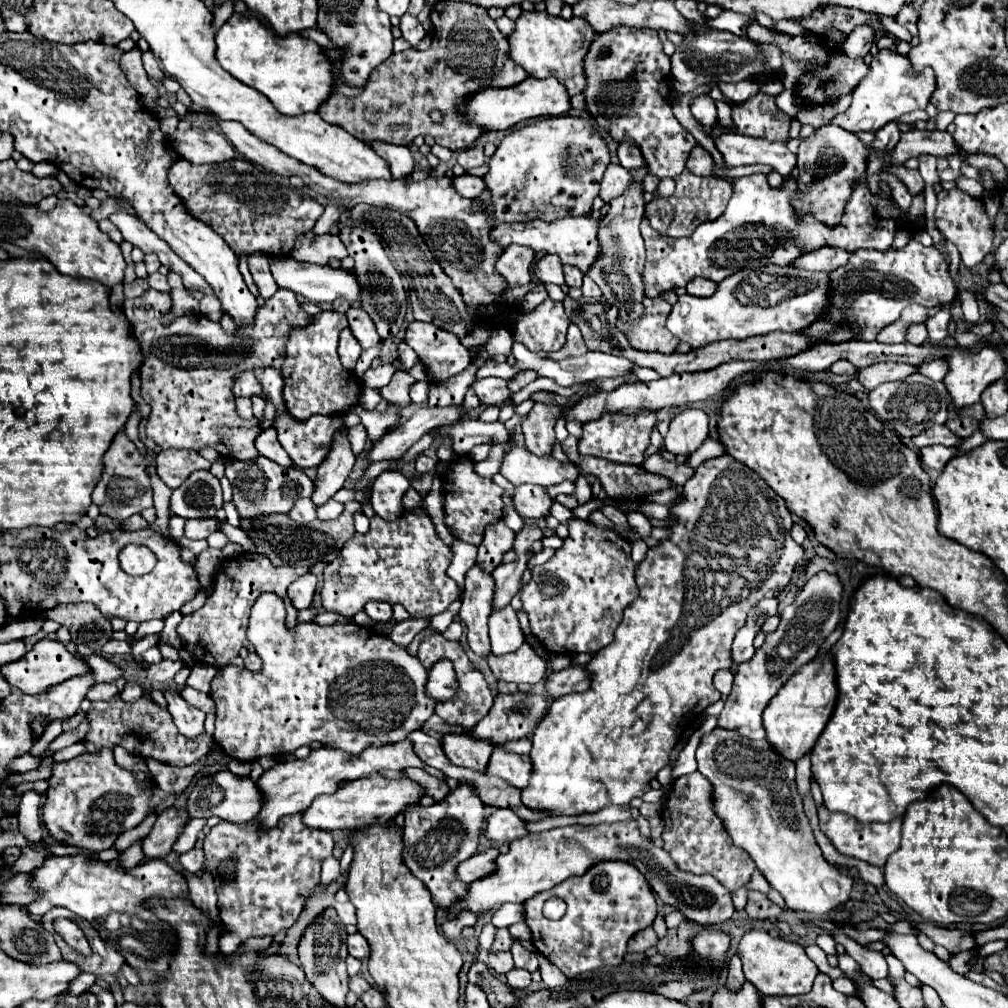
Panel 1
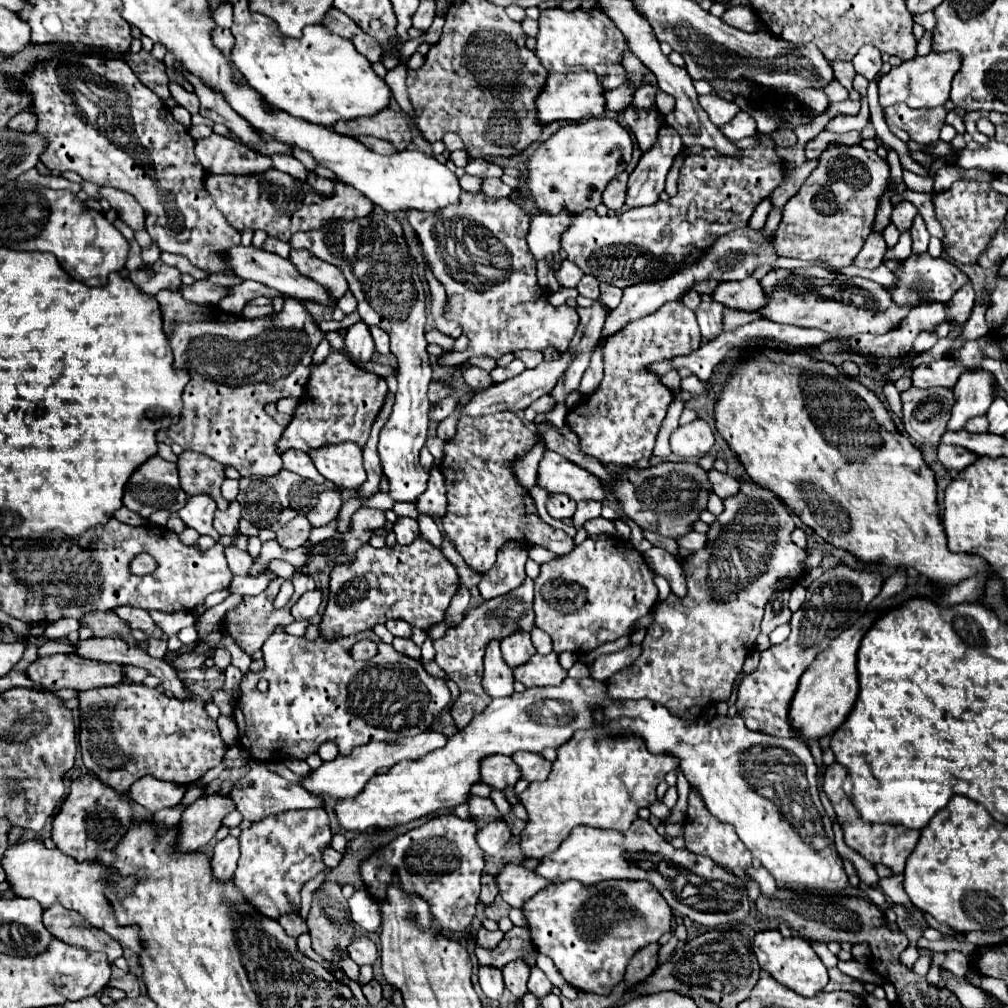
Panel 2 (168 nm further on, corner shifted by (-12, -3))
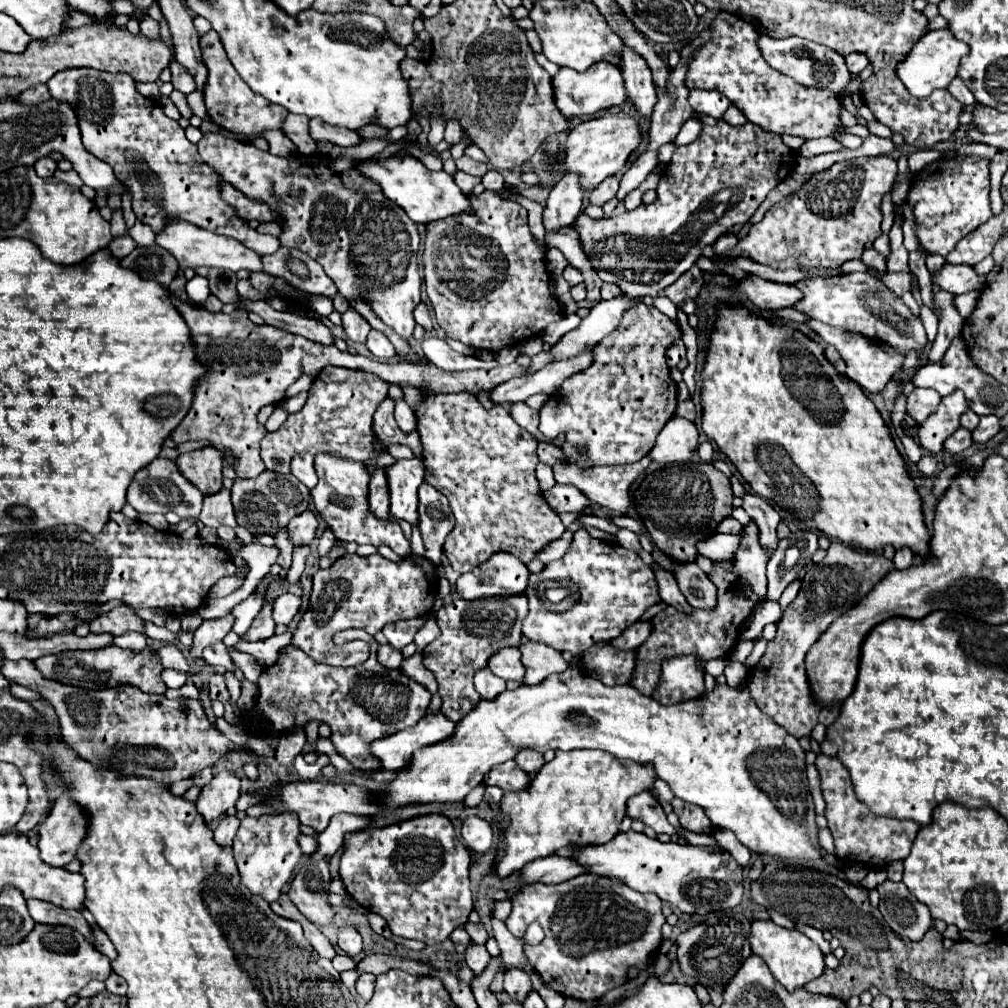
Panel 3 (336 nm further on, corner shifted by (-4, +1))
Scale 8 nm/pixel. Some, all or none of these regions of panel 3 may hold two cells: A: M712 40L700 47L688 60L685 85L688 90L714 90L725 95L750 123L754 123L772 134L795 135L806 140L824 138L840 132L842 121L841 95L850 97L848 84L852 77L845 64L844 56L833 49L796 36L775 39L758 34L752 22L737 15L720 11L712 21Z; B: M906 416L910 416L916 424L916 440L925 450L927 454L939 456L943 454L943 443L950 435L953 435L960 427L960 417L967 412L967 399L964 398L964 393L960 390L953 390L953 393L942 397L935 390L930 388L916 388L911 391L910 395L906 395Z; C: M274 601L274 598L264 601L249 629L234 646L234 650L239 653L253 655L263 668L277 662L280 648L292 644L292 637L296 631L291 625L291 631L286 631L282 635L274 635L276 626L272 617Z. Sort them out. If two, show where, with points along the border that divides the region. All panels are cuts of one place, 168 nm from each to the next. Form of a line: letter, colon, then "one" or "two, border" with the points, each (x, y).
A: two, border (758, 34), (756, 46), (771, 67), (799, 84), (827, 88), (840, 96)
B: two, border (942, 397), (936, 409), (916, 427)
C: two, border (273, 634), (256, 641), (241, 639)

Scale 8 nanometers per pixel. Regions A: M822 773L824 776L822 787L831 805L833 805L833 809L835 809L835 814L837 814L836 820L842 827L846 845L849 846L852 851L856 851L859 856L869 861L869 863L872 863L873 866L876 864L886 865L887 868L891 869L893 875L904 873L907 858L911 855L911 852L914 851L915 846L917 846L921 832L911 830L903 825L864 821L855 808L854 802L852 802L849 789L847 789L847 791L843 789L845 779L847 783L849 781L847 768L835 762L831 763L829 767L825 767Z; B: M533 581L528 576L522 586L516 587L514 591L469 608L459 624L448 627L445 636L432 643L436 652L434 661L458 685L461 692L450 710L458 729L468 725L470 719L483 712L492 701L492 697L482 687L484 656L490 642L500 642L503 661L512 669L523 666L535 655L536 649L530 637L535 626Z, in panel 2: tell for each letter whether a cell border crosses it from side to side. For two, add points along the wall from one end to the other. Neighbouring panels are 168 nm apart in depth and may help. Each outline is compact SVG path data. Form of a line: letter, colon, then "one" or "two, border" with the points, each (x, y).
A: one
B: two, border (529, 634), (513, 633), (499, 641)

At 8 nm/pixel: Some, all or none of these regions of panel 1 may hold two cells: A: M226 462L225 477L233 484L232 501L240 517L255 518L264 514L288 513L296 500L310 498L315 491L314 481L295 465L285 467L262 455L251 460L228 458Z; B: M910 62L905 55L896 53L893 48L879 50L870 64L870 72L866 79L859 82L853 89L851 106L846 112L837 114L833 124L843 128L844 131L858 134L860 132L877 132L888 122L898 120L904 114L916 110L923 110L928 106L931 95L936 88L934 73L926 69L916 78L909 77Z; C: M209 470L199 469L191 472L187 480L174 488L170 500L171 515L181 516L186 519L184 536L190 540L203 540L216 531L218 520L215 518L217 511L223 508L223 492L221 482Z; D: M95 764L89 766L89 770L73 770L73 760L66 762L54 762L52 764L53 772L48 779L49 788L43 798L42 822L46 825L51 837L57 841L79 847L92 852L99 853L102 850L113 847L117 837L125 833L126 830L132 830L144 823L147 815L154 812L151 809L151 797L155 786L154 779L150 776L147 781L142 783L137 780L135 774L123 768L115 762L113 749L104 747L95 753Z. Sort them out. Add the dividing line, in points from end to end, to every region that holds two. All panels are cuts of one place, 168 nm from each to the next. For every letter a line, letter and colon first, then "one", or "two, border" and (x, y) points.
A: one
B: one
C: two, border (214, 517), (200, 518), (186, 519)
D: one

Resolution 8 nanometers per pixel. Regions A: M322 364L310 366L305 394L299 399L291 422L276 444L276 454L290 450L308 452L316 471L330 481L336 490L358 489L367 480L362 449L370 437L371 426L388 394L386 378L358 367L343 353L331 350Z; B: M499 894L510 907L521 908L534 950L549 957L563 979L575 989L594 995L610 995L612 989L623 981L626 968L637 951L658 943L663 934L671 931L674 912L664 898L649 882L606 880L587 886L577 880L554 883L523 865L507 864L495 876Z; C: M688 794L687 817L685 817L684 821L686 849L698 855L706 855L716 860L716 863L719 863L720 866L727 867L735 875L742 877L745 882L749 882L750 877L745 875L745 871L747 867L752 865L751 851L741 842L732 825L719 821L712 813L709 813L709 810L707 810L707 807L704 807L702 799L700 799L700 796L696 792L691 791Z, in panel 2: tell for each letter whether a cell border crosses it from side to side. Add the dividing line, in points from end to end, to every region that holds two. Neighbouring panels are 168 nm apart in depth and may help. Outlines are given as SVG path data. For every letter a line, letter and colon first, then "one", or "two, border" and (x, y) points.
A: two, border (361, 450), (352, 441), (346, 441), (320, 446), (308, 452)
B: two, border (551, 884), (547, 884), (533, 894), (522, 905), (522, 908)
C: one

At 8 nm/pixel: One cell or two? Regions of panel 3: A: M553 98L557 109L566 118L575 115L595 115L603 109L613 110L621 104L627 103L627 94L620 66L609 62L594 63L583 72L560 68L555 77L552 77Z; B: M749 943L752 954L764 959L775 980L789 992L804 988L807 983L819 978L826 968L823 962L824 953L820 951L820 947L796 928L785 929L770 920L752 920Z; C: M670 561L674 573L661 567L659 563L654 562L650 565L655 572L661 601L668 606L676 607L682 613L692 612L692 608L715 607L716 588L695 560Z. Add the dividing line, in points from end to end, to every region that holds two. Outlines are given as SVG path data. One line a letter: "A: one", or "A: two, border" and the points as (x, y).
A: one
B: one
C: two, border (674, 573), (673, 576), (678, 589), (691, 608)

